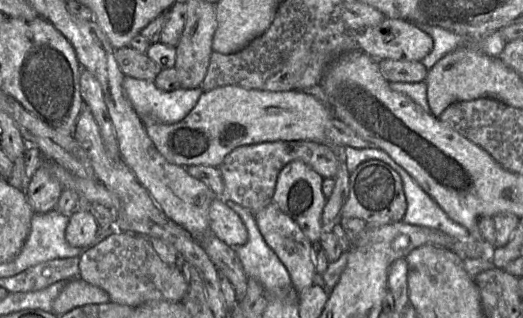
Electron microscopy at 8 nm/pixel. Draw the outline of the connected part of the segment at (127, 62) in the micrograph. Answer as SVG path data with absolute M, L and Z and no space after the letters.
M129 46L114 49L114 56L124 76L154 82L162 69L146 53Z

